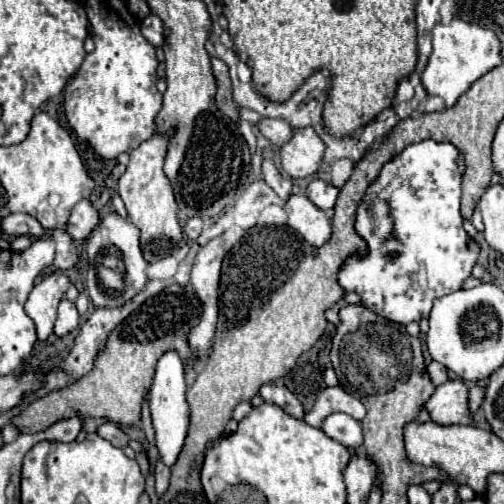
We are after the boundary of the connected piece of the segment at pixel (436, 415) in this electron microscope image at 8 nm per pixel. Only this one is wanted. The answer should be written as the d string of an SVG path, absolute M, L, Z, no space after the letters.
M460 378L436 386L426 402L426 410L432 422L440 426L474 424L472 412L468 410L468 388Z

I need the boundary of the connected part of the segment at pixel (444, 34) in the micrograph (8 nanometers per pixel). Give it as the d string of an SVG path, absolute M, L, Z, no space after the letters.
M454 18L448 26L436 24L432 30L432 54L422 72L422 86L426 94L440 96L446 108L452 108L480 76L496 68L500 62L500 40L492 30Z

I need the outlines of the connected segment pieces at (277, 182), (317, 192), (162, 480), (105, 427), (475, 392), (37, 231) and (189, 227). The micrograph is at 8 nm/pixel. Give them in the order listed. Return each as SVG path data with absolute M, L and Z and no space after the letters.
M264 160L264 164L262 164L262 172L264 172L266 184L268 184L282 200L288 200L290 190L292 190L292 180L286 180L286 178L276 170L276 166L274 166L272 162L268 162L268 160Z
M318 178L318 180L312 180L308 184L306 196L320 210L328 210L328 208L334 208L334 202L336 202L336 196L338 196L338 188Z
M160 456L156 460L156 472L154 472L154 476L156 476L156 494L160 496L168 488L168 480L170 480L170 468L164 466L164 462L160 460Z
M104 422L102 426L98 426L98 434L102 436L102 438L106 438L106 440L110 440L114 446L118 446L118 448L124 448L124 446L128 446L128 442L130 442L130 438L120 430L120 426L118 424L114 424L114 422Z
M480 384L472 386L472 388L470 388L470 410L476 412L476 410L480 408L482 400L484 400L484 388L482 388Z
M10 214L8 218L2 220L2 232L10 234L10 236L30 236L30 238L42 238L48 234L48 230L44 230L40 226L40 222L36 222L36 218L32 218L30 214Z
M188 218L186 226L184 226L184 234L186 234L190 240L196 240L200 232L202 232L202 220L200 220L200 218Z

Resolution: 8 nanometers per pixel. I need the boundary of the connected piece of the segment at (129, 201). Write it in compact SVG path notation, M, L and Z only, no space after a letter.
M172 132L154 134L150 140L142 142L136 150L132 150L128 168L118 180L118 194L128 210L128 220L140 230L140 248L144 260L150 264L164 256L174 254L182 242L182 228L176 218L174 192L162 170L170 136Z

